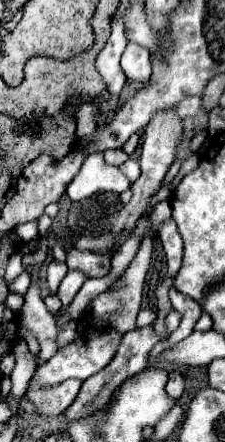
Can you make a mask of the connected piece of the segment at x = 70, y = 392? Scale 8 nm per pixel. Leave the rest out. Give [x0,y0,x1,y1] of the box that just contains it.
[25,379,81,417]

